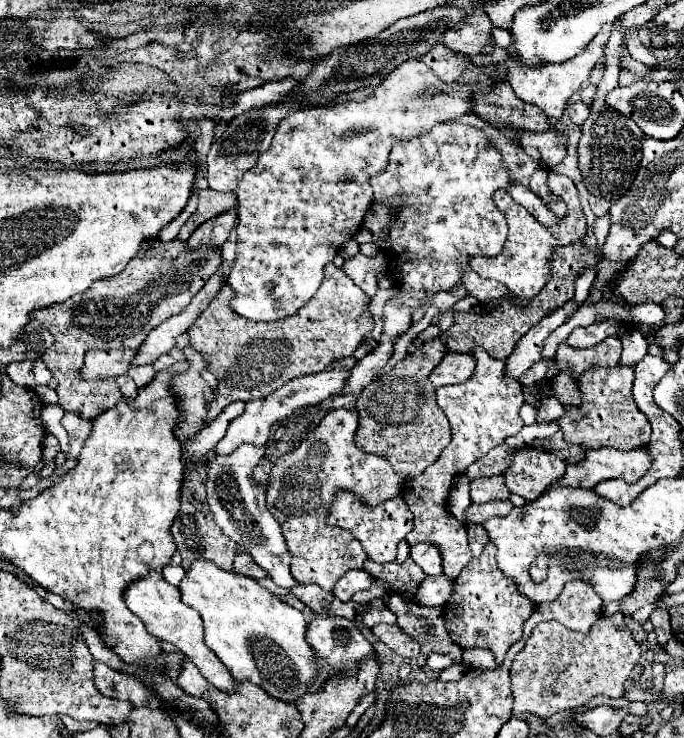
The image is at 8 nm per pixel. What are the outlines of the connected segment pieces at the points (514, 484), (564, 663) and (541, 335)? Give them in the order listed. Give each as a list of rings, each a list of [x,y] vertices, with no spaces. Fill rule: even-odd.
[[[535,447],[519,449],[511,465],[503,471],[505,483],[511,493],[517,493],[527,501],[535,501],[549,487],[551,463],[555,463],[555,459],[559,457]]]
[[[615,613],[611,617],[601,617],[589,633],[577,633],[567,629],[565,625],[557,621],[545,621],[539,623],[531,637],[525,643],[525,649],[517,653],[513,665],[511,665],[511,689],[513,689],[513,711],[515,713],[535,713],[539,717],[551,717],[559,711],[581,707],[587,701],[591,701],[597,695],[607,695],[607,697],[623,697],[625,689],[623,683],[627,681],[631,669],[635,667],[637,659],[641,655],[639,643],[633,639],[631,629],[625,623],[623,613]]]
[[[569,301],[565,303],[561,309],[553,311],[551,315],[547,315],[545,319],[541,319],[535,327],[531,327],[531,331],[527,335],[523,335],[513,353],[505,359],[505,377],[511,379],[519,379],[521,373],[525,373],[533,363],[537,363],[541,359],[541,347],[543,341],[559,327],[567,321],[567,317],[577,309],[577,303]]]

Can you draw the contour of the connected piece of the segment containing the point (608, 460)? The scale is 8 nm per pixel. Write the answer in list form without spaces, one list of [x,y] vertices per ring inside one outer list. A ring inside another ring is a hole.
[[[645,447],[633,451],[589,449],[581,463],[567,465],[567,473],[557,483],[573,487],[595,487],[605,479],[623,479],[633,483],[641,479],[649,467],[651,457]]]

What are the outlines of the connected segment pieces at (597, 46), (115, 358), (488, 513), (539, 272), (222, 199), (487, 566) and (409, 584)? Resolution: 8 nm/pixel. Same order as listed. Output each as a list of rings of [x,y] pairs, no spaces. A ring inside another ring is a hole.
[[[599,33],[591,43],[589,47],[573,57],[573,59],[567,59],[565,63],[545,63],[545,67],[521,67],[521,59],[517,59],[517,55],[511,55],[508,50],[500,48],[495,45],[494,51],[490,55],[473,55],[468,56],[472,63],[476,65],[489,65],[492,63],[500,62],[509,67],[509,83],[515,91],[515,95],[525,101],[525,103],[531,103],[531,105],[537,105],[541,107],[541,111],[545,111],[545,115],[549,115],[551,119],[559,119],[563,115],[563,109],[565,109],[565,103],[569,101],[569,97],[581,89],[581,85],[587,81],[591,69],[599,63],[599,59],[603,57],[603,45],[607,43],[609,35],[607,33]]]
[[[137,349],[129,351],[89,351],[85,355],[85,367],[81,371],[83,379],[107,379],[125,375],[129,363],[137,355]]]
[[[489,501],[489,503],[469,505],[465,511],[465,519],[469,523],[485,523],[495,515],[507,515],[511,511],[509,501]]]
[[[547,183],[547,187],[553,195],[561,197],[569,207],[569,211],[561,219],[561,223],[557,223],[553,227],[545,227],[525,207],[515,203],[507,191],[495,191],[495,203],[499,203],[499,211],[503,215],[507,215],[507,225],[509,225],[509,235],[507,235],[505,247],[503,247],[501,255],[469,259],[473,271],[481,271],[481,277],[485,277],[485,279],[495,279],[495,281],[503,283],[513,295],[517,295],[521,299],[531,299],[547,283],[547,279],[549,279],[547,259],[549,259],[551,251],[559,245],[583,239],[587,233],[587,219],[585,219],[583,207],[579,203],[579,193],[577,193],[575,183]]]
[[[201,189],[199,191],[199,207],[189,217],[189,221],[181,227],[177,239],[189,239],[189,235],[207,219],[217,217],[219,213],[231,209],[235,205],[235,193],[217,193],[213,189]]]
[[[487,543],[483,553],[479,557],[473,557],[461,571],[461,575],[455,579],[455,589],[451,599],[445,603],[445,627],[461,649],[491,649],[495,655],[497,665],[503,663],[505,653],[509,647],[521,639],[521,625],[533,615],[537,609],[535,603],[529,603],[529,599],[523,599],[521,591],[517,591],[517,583],[509,579],[507,575],[501,575],[501,569],[495,561],[493,543]]]
[[[371,559],[365,561],[363,569],[379,579],[381,583],[385,583],[387,593],[417,593],[421,581],[425,579],[425,573],[421,571],[421,567],[417,567],[417,563],[413,563],[411,559],[407,559],[405,563],[375,563]]]

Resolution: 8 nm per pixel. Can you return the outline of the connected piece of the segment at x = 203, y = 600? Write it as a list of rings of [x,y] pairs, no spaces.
[[[199,559],[191,563],[179,585],[179,591],[181,591],[181,601],[193,607],[201,615],[205,625],[205,643],[211,647],[211,651],[221,659],[221,663],[231,671],[235,679],[239,681],[247,679],[263,687],[271,697],[291,703],[307,693],[307,683],[313,677],[317,677],[319,667],[313,651],[305,641],[307,621],[299,609],[287,605],[279,597],[265,591],[265,587],[261,587],[255,579],[243,577],[235,571],[225,571],[215,563],[209,563],[207,559]]]

